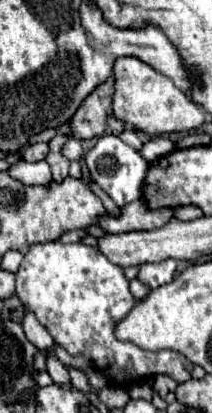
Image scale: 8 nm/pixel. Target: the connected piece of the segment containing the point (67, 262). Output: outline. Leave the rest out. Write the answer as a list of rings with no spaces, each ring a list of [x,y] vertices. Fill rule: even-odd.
[[[35,243],[25,255],[17,273],[17,297],[23,307],[33,311],[39,323],[53,335],[53,339],[69,355],[85,355],[101,374],[125,389],[132,380],[149,375],[169,375],[177,383],[191,379],[175,351],[145,351],[133,343],[121,343],[115,339],[115,323],[121,321],[135,305],[129,291],[129,281],[123,269],[111,263],[99,249],[85,243]]]

